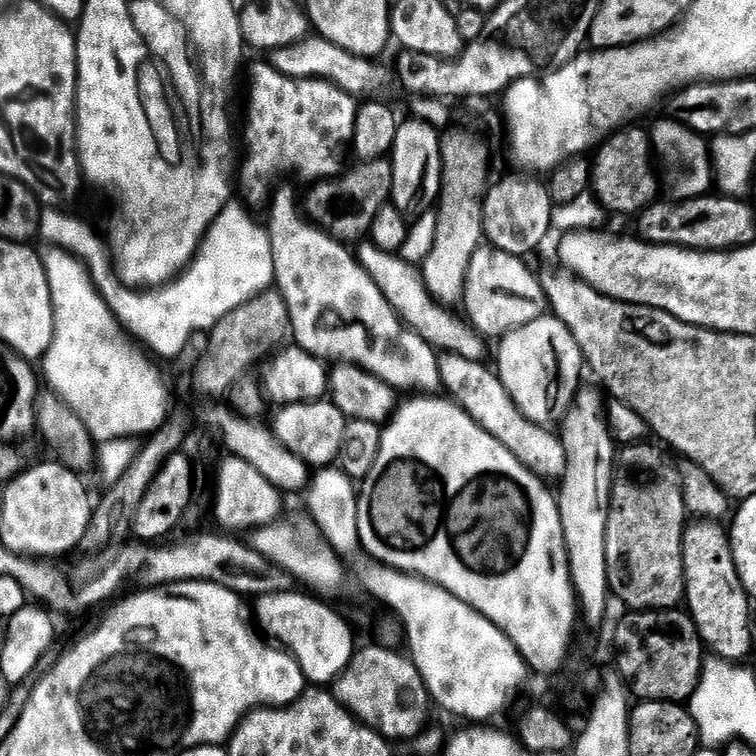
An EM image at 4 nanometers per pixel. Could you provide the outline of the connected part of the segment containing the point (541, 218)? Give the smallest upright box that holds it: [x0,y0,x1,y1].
[483,179,553,258]

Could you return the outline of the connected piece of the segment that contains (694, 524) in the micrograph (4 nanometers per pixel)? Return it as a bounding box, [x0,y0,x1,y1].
[684,518,752,661]

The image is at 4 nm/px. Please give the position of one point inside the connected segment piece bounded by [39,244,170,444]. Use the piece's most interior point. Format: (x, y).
(93, 365)

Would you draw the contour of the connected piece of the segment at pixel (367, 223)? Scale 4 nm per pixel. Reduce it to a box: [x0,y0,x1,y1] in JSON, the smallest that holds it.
[302,159,392,246]

